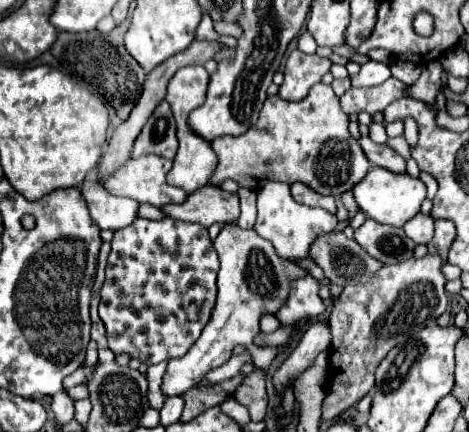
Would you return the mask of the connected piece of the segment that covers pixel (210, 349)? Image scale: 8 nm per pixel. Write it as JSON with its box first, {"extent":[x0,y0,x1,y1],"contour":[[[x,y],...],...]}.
{"extent":[163,225,307,397],"contour":[[[227,225],[213,241],[213,247],[221,263],[217,273],[217,303],[211,313],[211,321],[203,327],[203,333],[199,335],[195,345],[191,345],[191,349],[183,357],[169,361],[167,373],[163,377],[163,393],[167,397],[181,395],[189,387],[201,383],[201,379],[209,371],[227,363],[237,345],[243,345],[251,353],[254,365],[268,373],[277,355],[277,347],[272,352],[265,352],[253,345],[255,335],[261,331],[259,321],[267,313],[275,315],[287,303],[287,297],[291,293],[291,281],[307,275],[307,271],[297,267],[295,263],[283,261],[275,253],[275,247],[267,239],[259,237],[253,229],[239,229],[235,225]]]}

